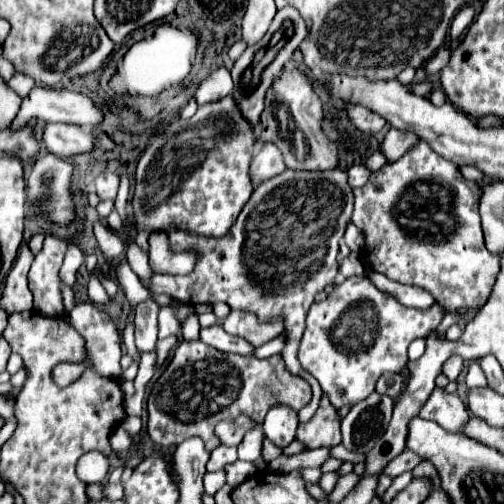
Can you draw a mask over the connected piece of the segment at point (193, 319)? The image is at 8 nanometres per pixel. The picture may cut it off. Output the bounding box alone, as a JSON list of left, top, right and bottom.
[182,312,200,340]

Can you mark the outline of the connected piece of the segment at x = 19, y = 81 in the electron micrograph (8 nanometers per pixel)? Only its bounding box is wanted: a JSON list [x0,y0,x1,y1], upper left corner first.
[7,73,35,97]

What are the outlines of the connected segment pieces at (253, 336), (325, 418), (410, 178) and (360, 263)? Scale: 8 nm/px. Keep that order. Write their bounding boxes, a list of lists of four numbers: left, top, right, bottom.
[[223,311,283,347],[297,393,341,449],[351,141,501,311],[339,253,367,279]]

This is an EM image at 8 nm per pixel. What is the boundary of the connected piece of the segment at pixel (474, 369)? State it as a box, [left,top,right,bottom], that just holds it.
[467,363,487,389]

